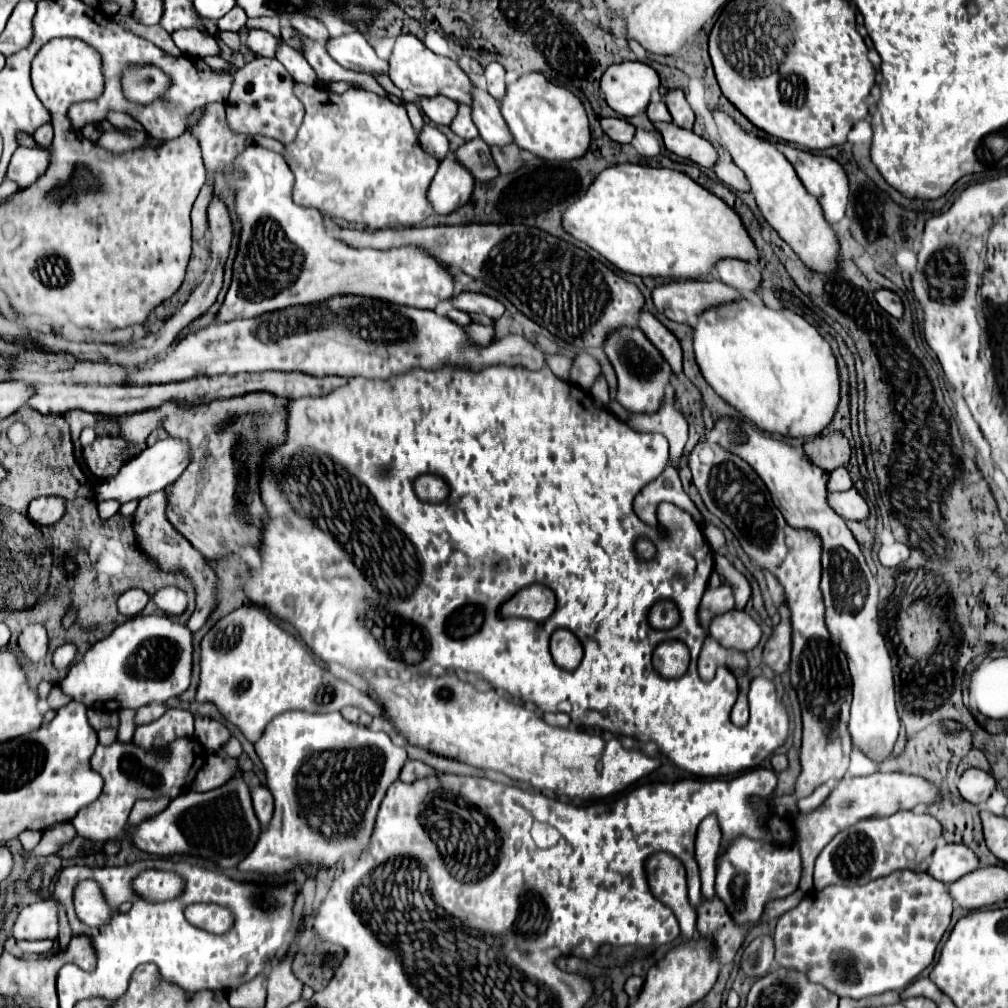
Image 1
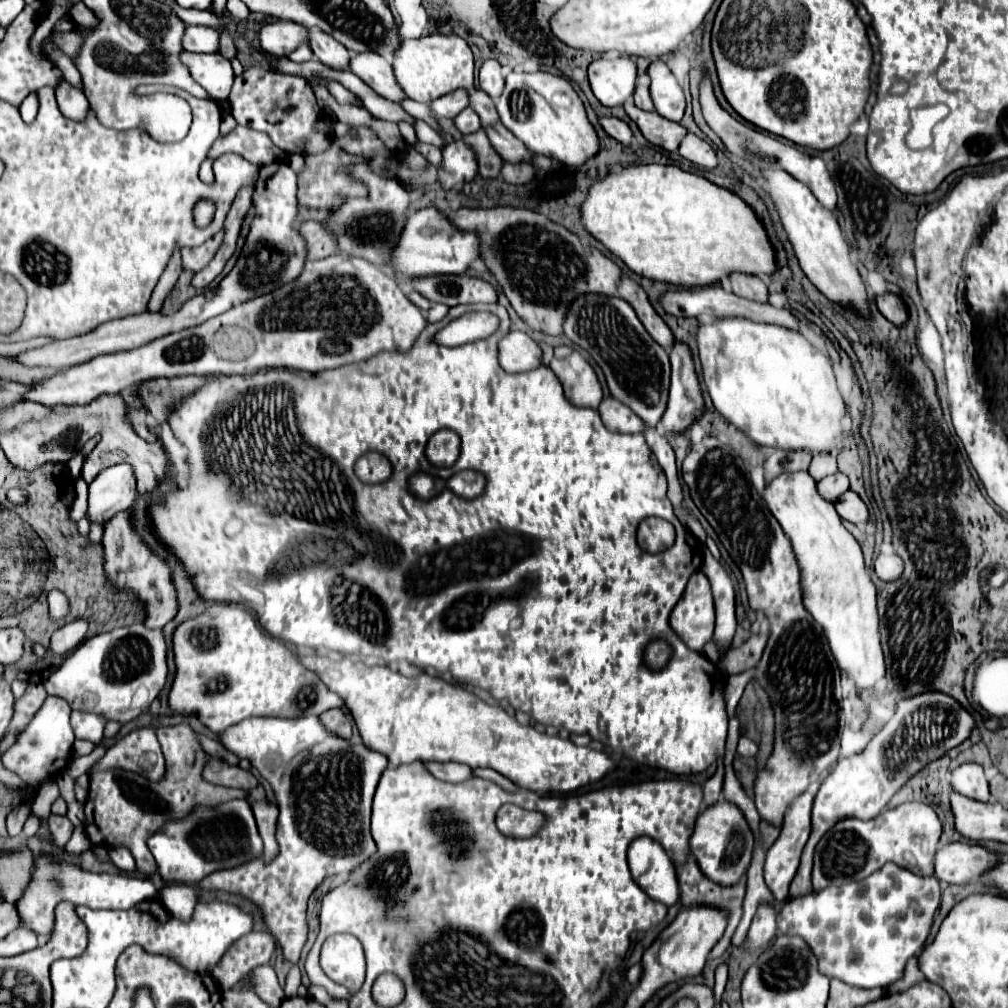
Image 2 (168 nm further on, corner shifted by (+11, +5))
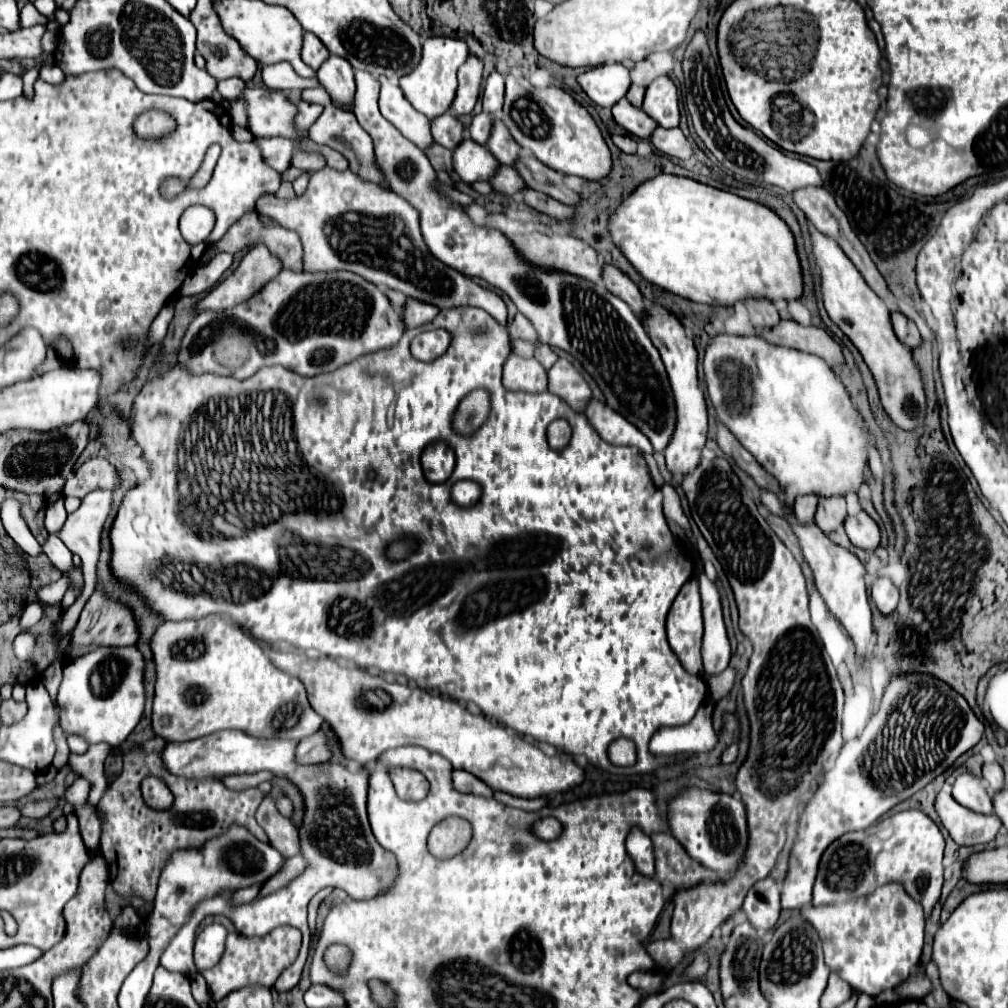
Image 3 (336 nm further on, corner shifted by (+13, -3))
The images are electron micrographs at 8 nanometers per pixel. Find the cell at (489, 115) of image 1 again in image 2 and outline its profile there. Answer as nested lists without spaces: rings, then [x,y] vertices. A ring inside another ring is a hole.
[[[501,123],[485,129],[491,145],[495,147],[495,151],[503,157],[503,161],[507,163],[523,163],[523,161],[531,161],[529,149]]]

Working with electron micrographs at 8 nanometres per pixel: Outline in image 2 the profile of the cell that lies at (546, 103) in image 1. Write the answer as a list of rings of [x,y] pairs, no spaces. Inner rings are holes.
[[[509,73],[507,83],[503,89],[501,99],[497,101],[497,111],[501,117],[501,123],[515,135],[519,137],[533,153],[545,155],[551,159],[561,161],[563,165],[573,165],[579,167],[587,159],[595,157],[599,151],[599,137],[595,133],[595,127],[587,119],[587,111],[571,83],[563,77],[549,75],[549,73]]]

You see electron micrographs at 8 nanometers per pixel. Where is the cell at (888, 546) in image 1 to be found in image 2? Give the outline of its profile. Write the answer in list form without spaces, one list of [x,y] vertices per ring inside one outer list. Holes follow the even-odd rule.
[[[891,553],[891,555],[880,554],[874,561],[874,570],[881,581],[891,583],[901,577],[903,561],[899,565],[899,559],[895,557],[895,553]]]

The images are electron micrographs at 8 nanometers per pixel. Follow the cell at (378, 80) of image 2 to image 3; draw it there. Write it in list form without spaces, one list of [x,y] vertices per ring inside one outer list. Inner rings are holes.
[[[379,79],[381,93],[379,93],[379,109],[387,121],[391,121],[409,141],[419,145],[421,149],[429,147],[433,143],[431,131],[429,131],[429,119],[413,109],[413,105],[405,99],[399,85],[393,85],[389,79]]]

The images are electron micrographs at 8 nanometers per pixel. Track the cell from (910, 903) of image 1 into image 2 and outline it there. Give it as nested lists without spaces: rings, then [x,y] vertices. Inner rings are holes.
[[[887,863],[883,869],[879,869],[877,873],[869,875],[867,879],[863,879],[861,883],[847,883],[847,885],[841,885],[841,887],[827,887],[825,891],[813,891],[809,895],[803,895],[803,897],[797,897],[797,899],[789,899],[785,901],[785,905],[781,907],[779,915],[777,915],[777,929],[779,933],[789,933],[789,935],[801,935],[811,947],[813,947],[813,953],[817,955],[819,959],[819,967],[821,967],[821,973],[829,975],[829,977],[837,977],[841,981],[845,981],[847,985],[853,985],[853,987],[865,987],[865,989],[873,989],[873,987],[887,987],[889,983],[897,981],[903,977],[903,971],[905,971],[905,963],[913,957],[913,955],[919,955],[921,949],[923,949],[923,943],[927,941],[927,935],[931,931],[931,925],[933,925],[933,917],[939,909],[939,899],[941,899],[941,889],[939,889],[939,881],[935,877],[917,877],[913,875],[911,871],[907,869],[901,869],[897,867],[895,863]]]

